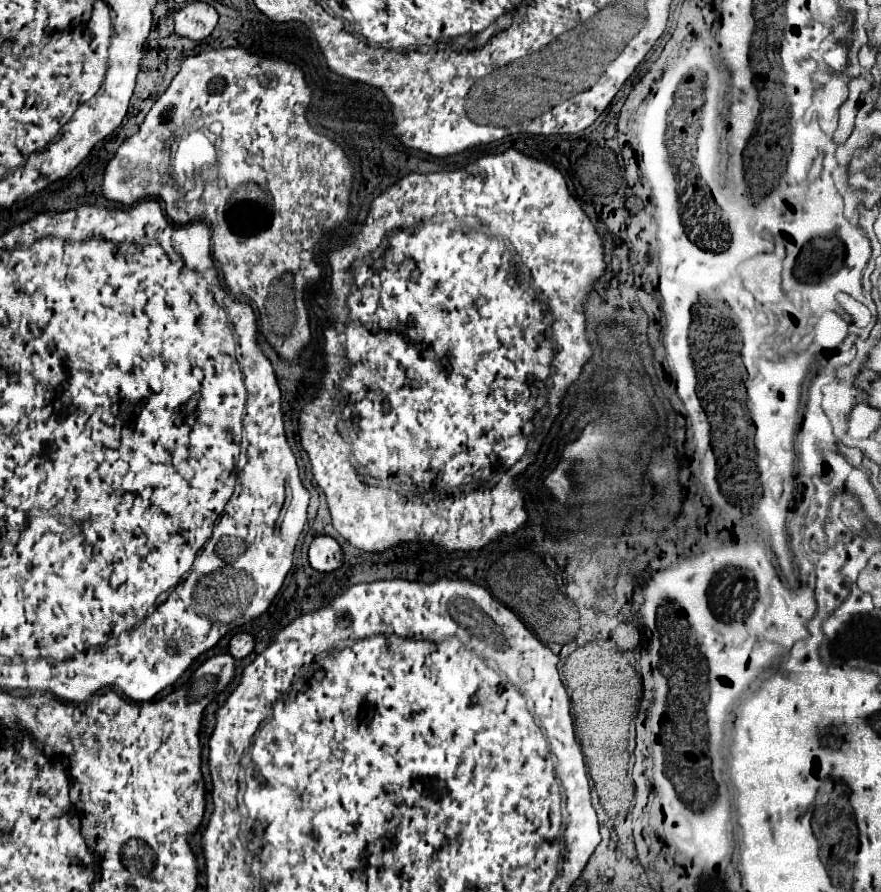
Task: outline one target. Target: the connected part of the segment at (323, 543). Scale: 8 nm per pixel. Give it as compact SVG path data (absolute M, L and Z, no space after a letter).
M321 535L309 547L309 563L317 571L335 571L343 563L343 551L335 537Z

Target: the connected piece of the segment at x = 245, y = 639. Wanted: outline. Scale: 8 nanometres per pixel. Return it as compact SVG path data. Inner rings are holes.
M235 633L229 643L229 653L235 659L247 657L255 649L255 637L251 633Z

